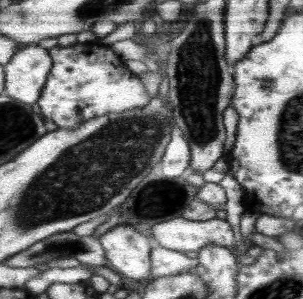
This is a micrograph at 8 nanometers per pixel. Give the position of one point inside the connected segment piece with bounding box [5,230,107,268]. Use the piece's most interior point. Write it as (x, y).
(86, 249)

